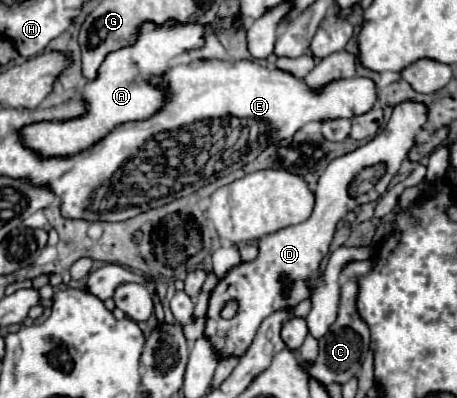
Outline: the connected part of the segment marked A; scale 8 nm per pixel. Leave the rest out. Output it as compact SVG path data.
M146 23L140 29L138 41L132 47L124 47L108 55L100 67L98 79L86 83L82 97L88 101L88 115L84 115L84 119L74 119L68 123L32 123L22 129L24 143L44 157L74 155L76 151L96 143L96 139L104 137L108 131L112 131L112 127L120 123L148 119L148 115L154 115L160 109L160 103L164 103L164 93L150 87L146 79L150 75L162 75L168 69L168 61L172 57L184 53L186 49L202 47L204 33L206 27L202 25L166 23L164 27L152 27L152 23Z

